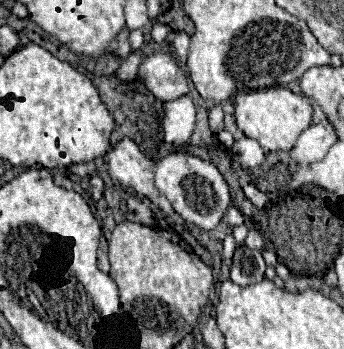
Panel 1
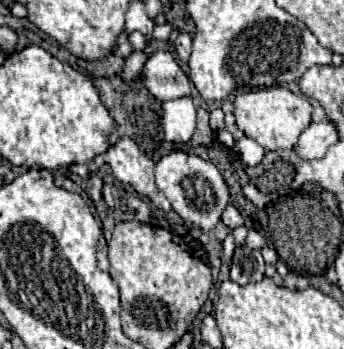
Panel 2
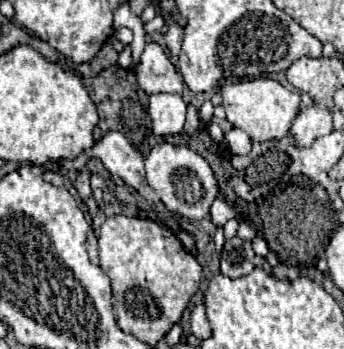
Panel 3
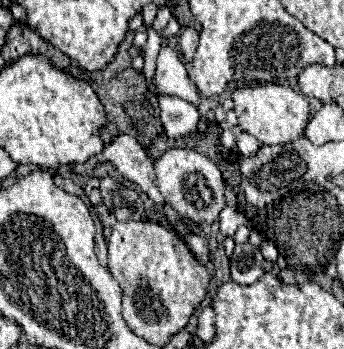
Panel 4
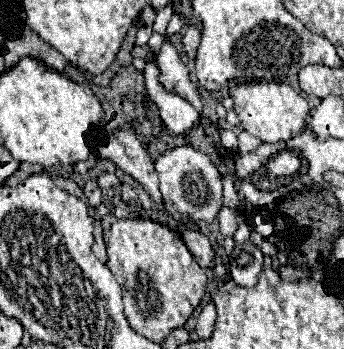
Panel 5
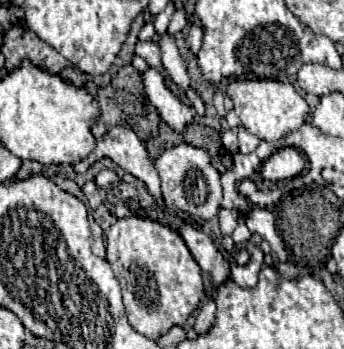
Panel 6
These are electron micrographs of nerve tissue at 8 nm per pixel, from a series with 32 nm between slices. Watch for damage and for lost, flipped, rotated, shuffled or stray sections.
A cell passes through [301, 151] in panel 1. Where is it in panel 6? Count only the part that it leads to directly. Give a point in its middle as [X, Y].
[334, 117]

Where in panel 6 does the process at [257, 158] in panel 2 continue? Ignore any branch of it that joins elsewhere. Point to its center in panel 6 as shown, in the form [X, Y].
[249, 143]

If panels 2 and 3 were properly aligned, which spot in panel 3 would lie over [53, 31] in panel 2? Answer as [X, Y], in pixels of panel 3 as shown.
[40, 27]

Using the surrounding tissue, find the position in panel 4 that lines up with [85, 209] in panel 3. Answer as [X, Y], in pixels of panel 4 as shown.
[95, 214]

